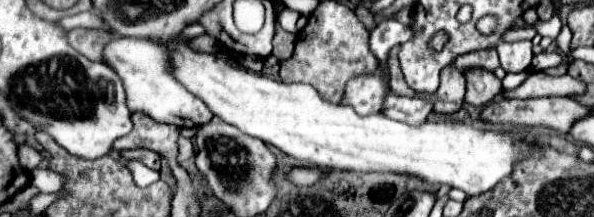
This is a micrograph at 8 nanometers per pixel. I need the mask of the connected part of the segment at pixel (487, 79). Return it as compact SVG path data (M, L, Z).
M471 69L465 73L465 79L467 79L465 101L475 107L483 107L491 103L503 91L501 81L491 71L485 69Z

